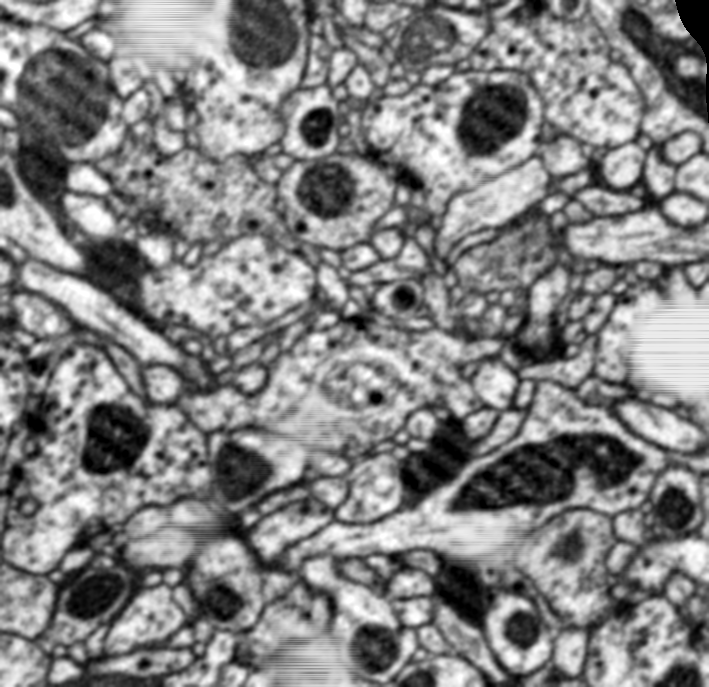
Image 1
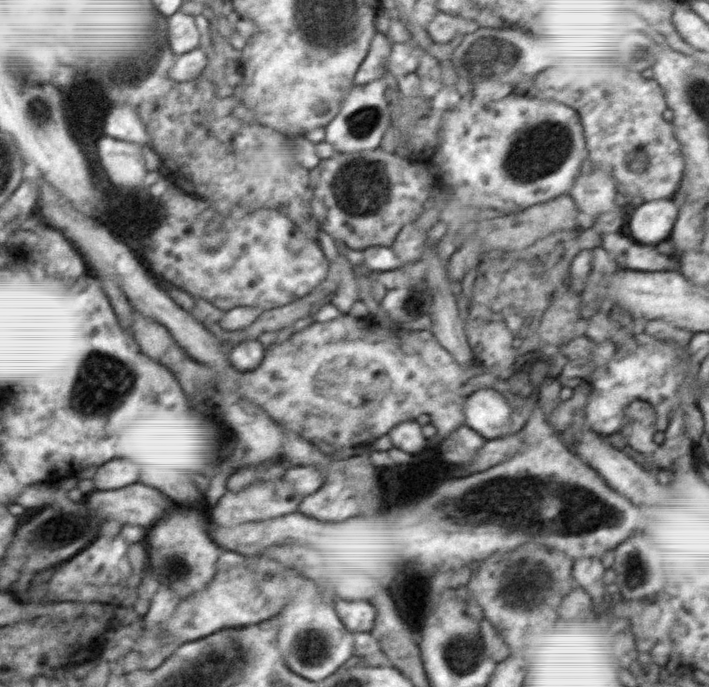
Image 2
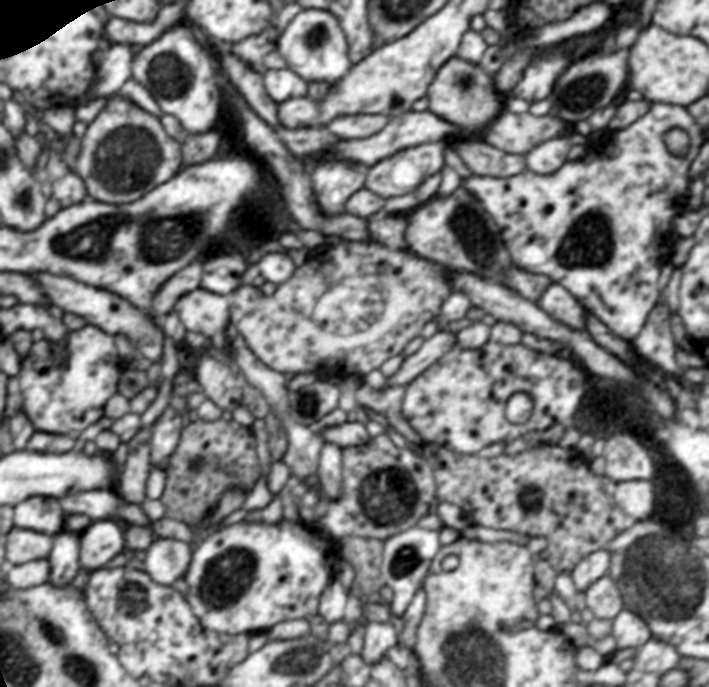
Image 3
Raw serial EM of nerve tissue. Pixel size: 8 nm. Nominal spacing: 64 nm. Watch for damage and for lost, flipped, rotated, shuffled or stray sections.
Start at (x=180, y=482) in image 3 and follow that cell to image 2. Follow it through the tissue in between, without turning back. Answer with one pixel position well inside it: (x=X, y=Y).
(x=526, y=282)

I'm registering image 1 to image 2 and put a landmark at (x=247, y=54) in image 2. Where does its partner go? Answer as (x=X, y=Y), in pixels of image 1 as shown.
(x=191, y=82)

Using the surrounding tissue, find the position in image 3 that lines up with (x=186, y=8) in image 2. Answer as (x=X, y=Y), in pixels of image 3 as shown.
(x=606, y=623)

